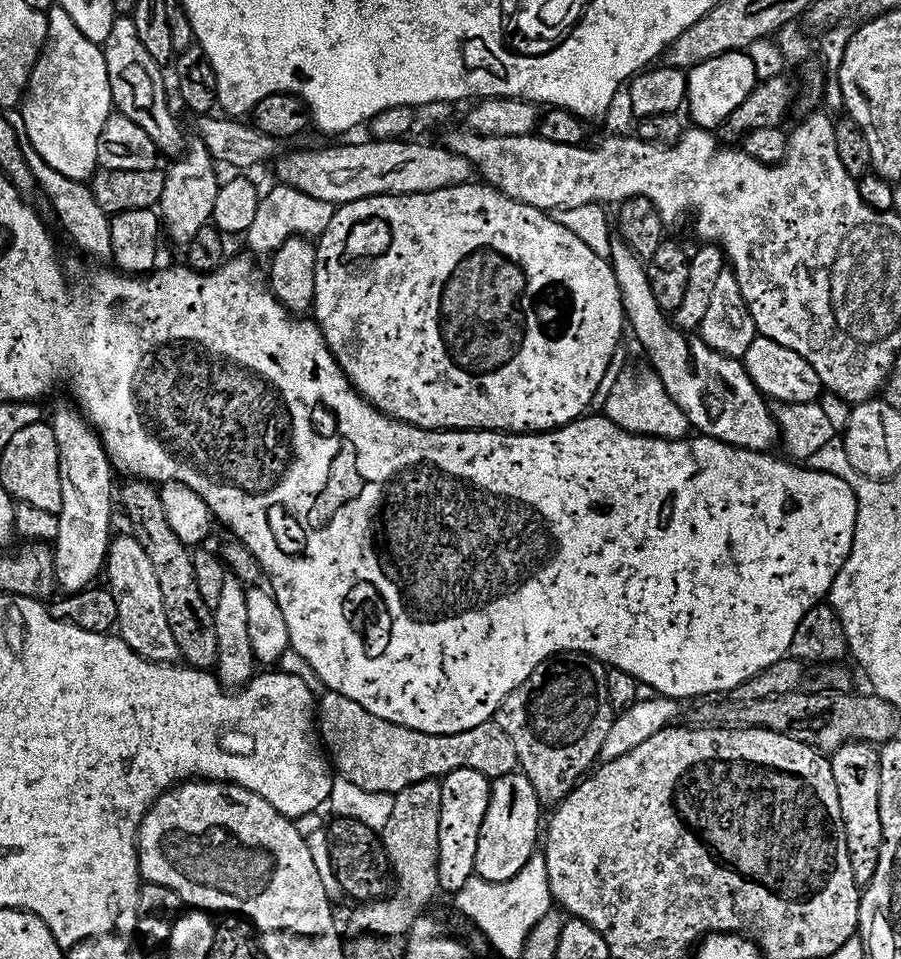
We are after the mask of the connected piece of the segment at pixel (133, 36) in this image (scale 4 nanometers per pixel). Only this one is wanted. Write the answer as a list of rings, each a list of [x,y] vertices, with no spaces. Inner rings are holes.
[[[120,18],[113,23],[110,38],[102,45],[106,58],[106,70],[110,74],[110,90],[115,111],[121,116],[130,118],[154,142],[161,157],[179,158],[186,151],[186,139],[180,133],[180,124],[172,117],[172,108],[168,105],[168,88],[164,85],[165,69],[142,46],[138,38],[138,26],[130,18]]]

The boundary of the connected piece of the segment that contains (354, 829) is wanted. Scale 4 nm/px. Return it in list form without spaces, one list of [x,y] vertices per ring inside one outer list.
[[[345,815],[339,819],[328,828],[328,856],[332,859],[332,872],[336,875],[341,890],[355,902],[384,899],[393,874],[388,867],[388,855],[384,853],[383,839],[360,820]]]

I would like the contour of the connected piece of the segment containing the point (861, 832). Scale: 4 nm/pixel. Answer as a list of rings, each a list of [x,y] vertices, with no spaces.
[[[843,744],[837,752],[831,753],[834,786],[838,786],[838,806],[842,806],[842,822],[846,834],[846,850],[850,854],[850,866],[854,866],[854,878],[857,885],[865,886],[877,879],[876,871],[882,850],[882,810],[880,809],[880,753],[874,744]]]

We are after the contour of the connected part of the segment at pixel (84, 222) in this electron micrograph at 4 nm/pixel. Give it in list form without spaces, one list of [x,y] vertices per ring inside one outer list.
[[[26,138],[21,139],[20,145],[22,146],[22,154],[26,158],[26,166],[30,166],[30,174],[34,174],[39,191],[48,195],[48,200],[52,203],[52,208],[56,211],[56,216],[60,219],[61,226],[68,231],[69,238],[86,255],[93,256],[96,260],[111,261],[112,239],[110,238],[110,230],[112,229],[112,221],[104,213],[102,206],[98,206],[91,187],[87,183],[71,180],[62,174],[58,174],[58,170],[54,170],[49,166],[40,157],[38,150],[34,150],[34,146]]]

